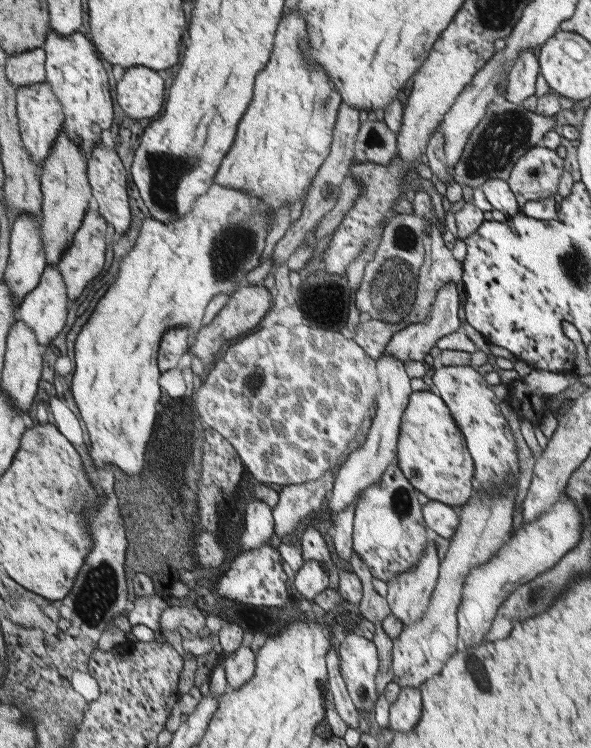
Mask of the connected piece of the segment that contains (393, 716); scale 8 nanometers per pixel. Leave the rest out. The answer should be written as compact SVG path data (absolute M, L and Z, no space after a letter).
M401 687L400 695L394 704L390 704L389 729L398 732L410 732L421 719L422 695L419 688Z

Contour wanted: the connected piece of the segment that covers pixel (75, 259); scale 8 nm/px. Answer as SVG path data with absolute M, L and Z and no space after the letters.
M99 202L98 206L94 206L94 210L98 210L98 212L90 210L90 218L86 218L86 226L79 230L75 243L69 248L59 264L69 286L70 298L73 302L86 292L86 288L106 270L106 264L108 264L108 240L106 240L106 236L108 236L110 224L102 214Z

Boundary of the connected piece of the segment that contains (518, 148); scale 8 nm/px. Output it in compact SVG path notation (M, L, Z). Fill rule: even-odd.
M502 96L490 103L489 112L483 118L478 128L471 133L464 153L454 165L453 178L458 184L466 184L474 188L481 186L492 178L507 181L513 169L513 163L538 144L544 135L554 131L557 119L536 112L525 110L522 106L515 108Z

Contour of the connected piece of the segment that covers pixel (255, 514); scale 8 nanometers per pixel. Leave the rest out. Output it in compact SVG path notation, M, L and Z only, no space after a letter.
M264 501L248 502L244 516L244 532L240 537L241 549L252 550L270 542L275 533L273 512Z

